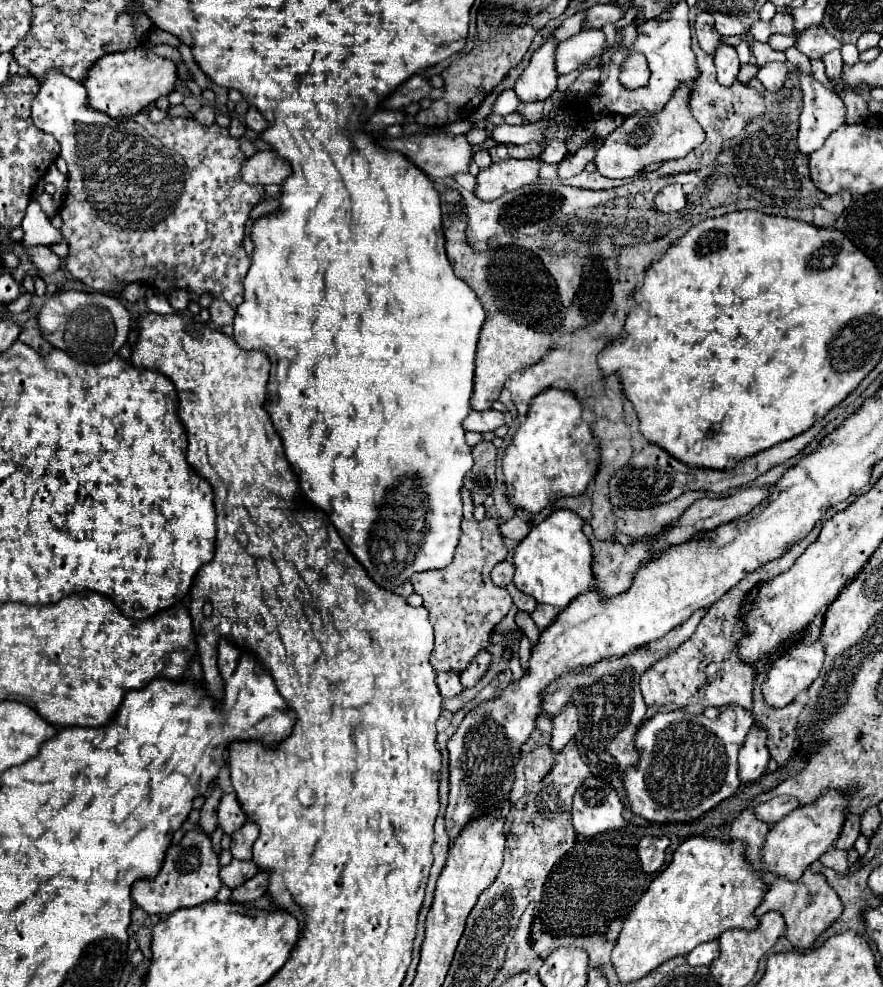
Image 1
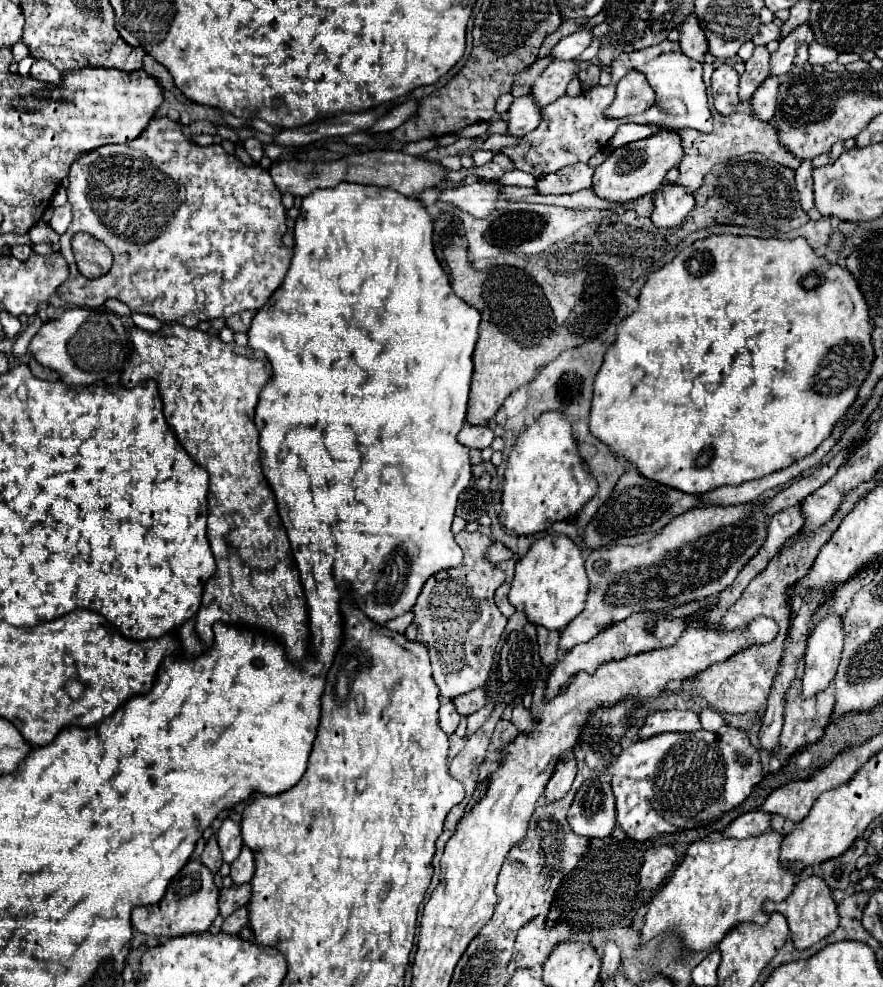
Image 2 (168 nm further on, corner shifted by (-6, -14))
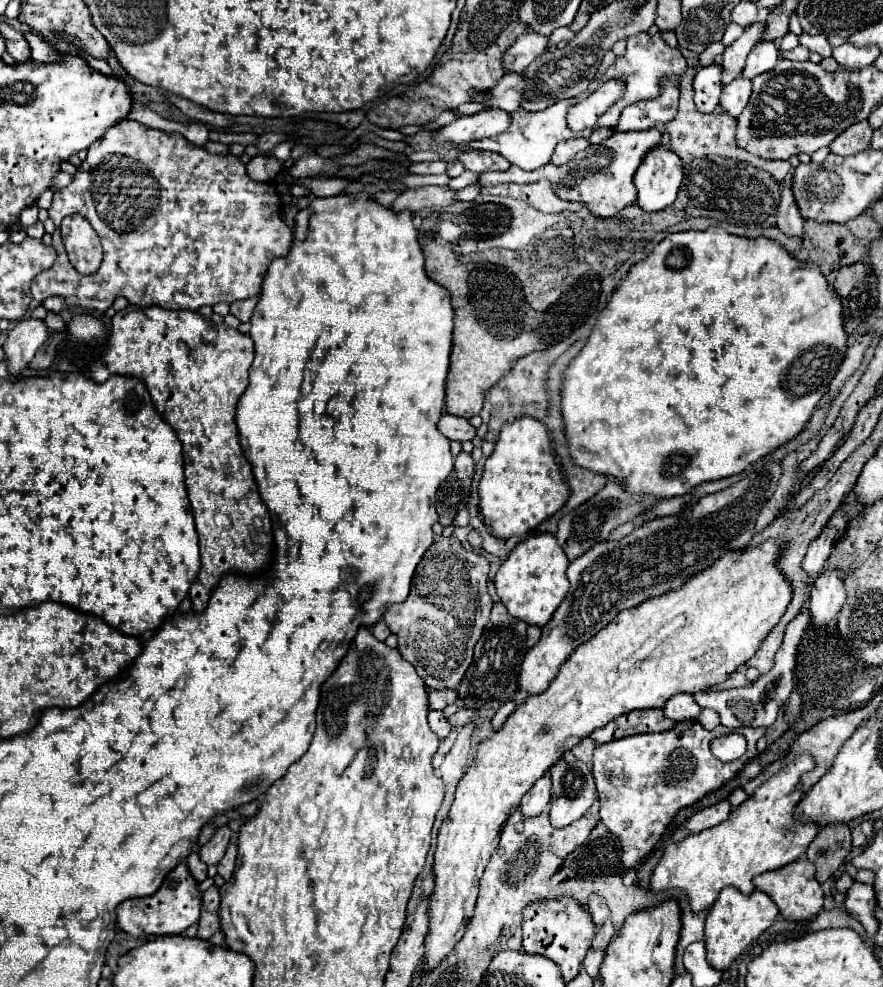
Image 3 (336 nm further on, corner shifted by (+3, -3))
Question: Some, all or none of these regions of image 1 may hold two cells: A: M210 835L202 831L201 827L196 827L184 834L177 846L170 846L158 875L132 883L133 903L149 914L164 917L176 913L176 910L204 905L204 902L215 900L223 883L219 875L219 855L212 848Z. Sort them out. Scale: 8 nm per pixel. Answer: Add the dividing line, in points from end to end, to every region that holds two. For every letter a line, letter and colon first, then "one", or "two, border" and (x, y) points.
A: one

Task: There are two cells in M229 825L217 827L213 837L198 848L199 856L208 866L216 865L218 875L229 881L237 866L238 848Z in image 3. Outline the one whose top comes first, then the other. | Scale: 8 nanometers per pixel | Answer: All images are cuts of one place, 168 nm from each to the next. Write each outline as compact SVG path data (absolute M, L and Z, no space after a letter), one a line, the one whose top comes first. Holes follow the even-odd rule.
M229 825L217 827L213 833L213 837L205 845L198 848L199 856L206 865L216 865L221 861L229 842L233 841L233 839L234 836Z
M235 840L230 841L225 854L219 863L216 864L218 875L225 881L229 881L237 866L238 848Z

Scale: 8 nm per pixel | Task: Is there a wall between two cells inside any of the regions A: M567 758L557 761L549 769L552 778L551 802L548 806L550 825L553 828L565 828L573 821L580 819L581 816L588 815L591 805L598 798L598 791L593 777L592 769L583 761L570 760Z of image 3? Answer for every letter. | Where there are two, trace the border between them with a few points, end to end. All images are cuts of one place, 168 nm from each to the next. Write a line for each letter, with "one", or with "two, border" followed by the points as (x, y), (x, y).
A: one

